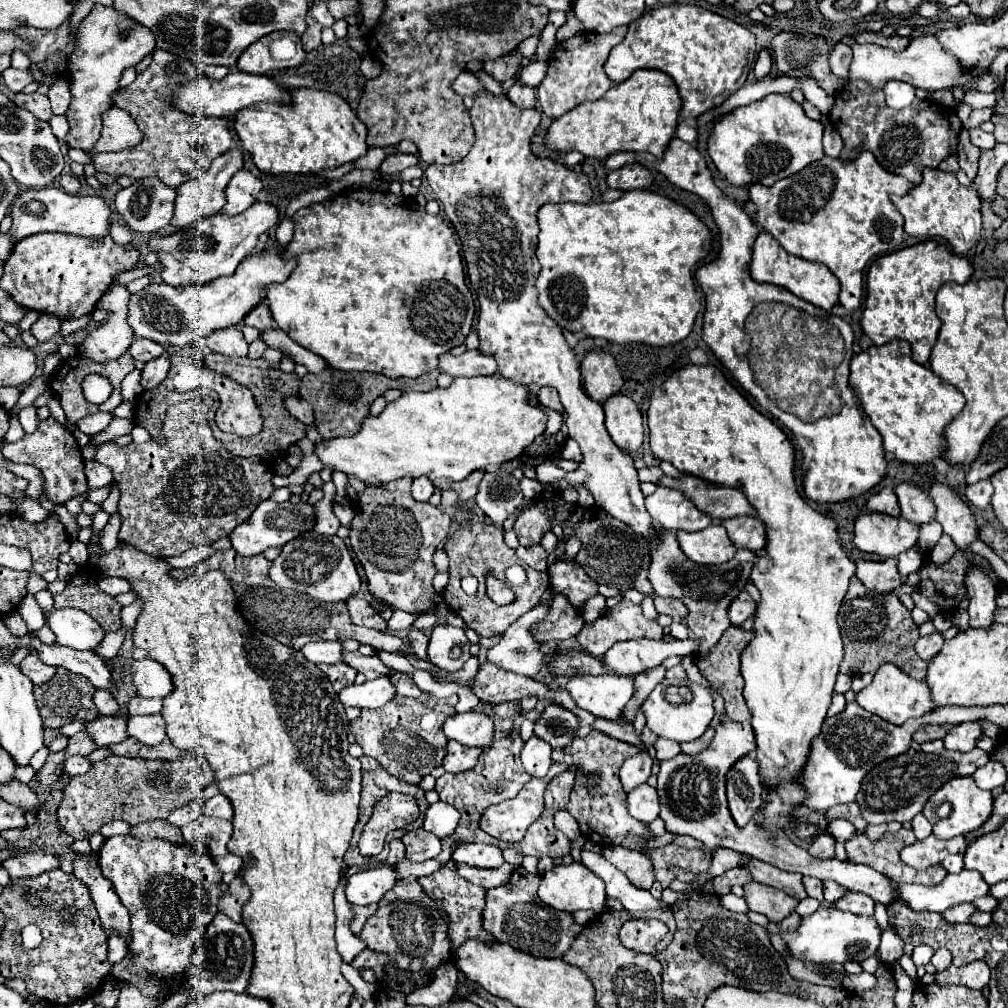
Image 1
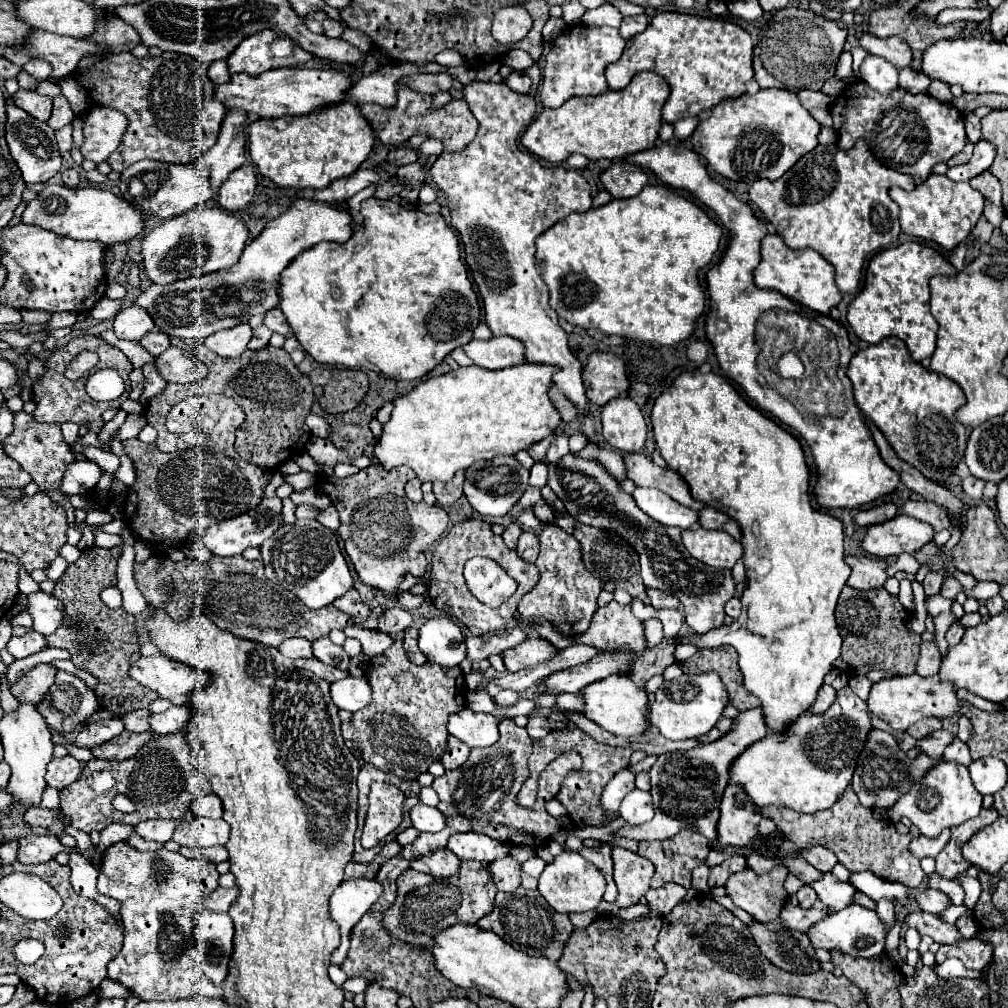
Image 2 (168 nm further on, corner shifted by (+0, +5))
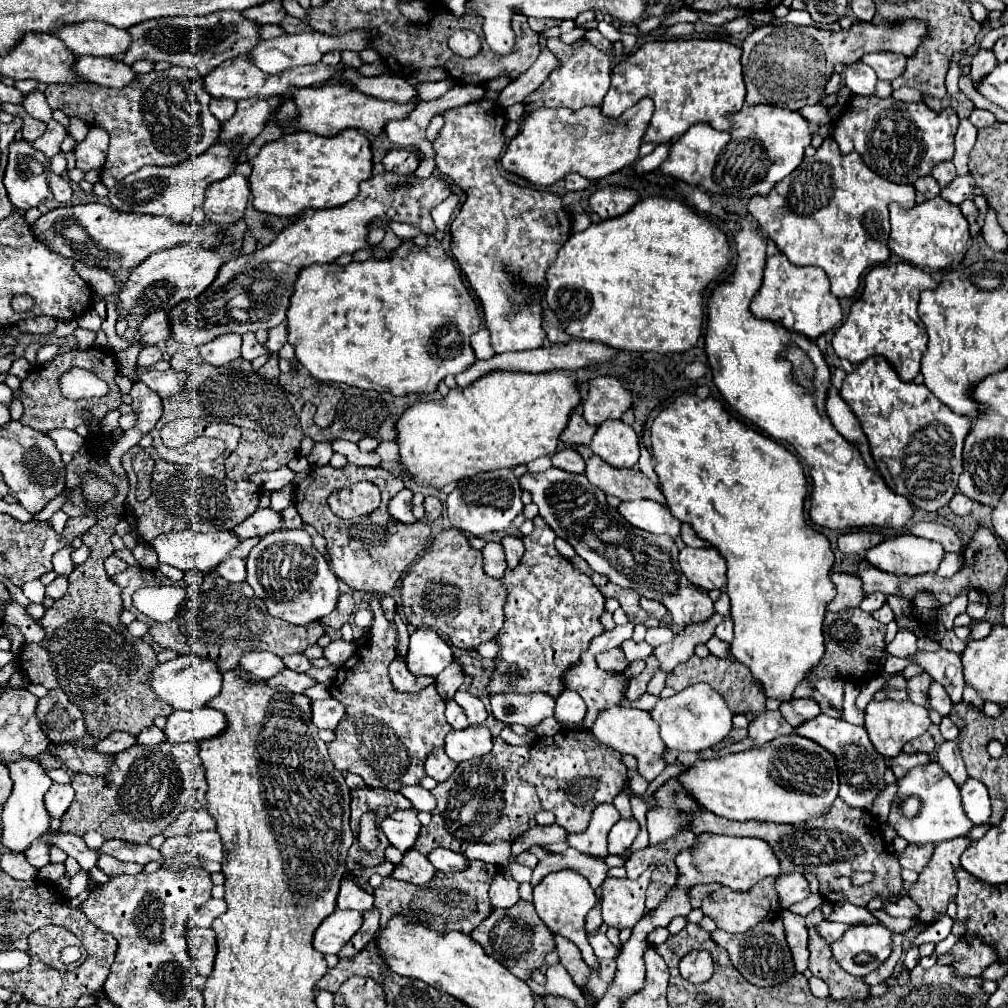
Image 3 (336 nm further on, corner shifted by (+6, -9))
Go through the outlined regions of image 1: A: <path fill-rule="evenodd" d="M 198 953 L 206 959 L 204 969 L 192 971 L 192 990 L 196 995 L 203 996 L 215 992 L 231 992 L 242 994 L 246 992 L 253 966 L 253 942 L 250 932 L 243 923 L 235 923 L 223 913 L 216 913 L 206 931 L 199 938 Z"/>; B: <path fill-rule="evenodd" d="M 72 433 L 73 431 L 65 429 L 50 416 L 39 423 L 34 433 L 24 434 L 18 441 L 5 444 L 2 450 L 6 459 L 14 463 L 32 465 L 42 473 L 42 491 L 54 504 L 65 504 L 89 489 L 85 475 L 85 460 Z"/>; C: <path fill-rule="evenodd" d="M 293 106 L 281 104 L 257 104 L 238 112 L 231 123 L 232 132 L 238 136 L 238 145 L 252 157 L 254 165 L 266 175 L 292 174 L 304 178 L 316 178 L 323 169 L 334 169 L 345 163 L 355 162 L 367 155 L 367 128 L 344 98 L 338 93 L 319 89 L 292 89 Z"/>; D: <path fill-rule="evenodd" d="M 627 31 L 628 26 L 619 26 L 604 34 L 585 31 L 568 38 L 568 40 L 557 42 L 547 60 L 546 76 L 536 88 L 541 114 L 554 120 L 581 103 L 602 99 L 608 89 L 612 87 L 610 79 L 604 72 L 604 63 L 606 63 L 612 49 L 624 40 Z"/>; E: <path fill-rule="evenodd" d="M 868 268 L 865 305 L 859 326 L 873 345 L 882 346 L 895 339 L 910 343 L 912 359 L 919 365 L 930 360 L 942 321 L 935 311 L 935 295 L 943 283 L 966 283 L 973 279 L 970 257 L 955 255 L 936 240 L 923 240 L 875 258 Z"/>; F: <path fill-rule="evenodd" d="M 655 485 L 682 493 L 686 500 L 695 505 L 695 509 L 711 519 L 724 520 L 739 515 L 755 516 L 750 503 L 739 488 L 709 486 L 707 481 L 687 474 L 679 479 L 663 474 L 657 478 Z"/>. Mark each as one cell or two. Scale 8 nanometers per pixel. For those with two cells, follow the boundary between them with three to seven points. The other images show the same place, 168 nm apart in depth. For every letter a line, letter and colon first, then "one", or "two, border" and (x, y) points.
A: one
B: one
C: one
D: one
E: one
F: one

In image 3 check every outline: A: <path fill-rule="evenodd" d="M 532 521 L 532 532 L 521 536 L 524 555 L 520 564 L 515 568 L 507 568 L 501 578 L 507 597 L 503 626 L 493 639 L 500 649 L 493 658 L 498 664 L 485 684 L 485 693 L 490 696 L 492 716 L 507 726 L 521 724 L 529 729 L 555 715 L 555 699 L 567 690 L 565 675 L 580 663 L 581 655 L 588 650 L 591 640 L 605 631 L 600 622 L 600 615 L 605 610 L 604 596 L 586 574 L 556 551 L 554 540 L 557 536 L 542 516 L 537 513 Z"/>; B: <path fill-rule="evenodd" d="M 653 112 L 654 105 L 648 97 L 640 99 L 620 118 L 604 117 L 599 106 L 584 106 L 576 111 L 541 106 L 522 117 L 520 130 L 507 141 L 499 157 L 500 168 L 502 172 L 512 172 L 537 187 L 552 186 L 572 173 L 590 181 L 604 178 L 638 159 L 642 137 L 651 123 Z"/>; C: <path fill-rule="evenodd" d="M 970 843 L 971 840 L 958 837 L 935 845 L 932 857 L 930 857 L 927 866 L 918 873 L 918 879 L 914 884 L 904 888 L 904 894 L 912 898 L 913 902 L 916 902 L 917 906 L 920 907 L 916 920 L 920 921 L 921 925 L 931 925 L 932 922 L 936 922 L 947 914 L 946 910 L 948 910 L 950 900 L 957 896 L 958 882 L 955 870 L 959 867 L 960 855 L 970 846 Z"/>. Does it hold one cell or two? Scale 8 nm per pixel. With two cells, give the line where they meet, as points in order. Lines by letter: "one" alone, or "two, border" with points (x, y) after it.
A: two, border (490, 697), (495, 693), (512, 692), (528, 694), (542, 691), (549, 693), (555, 698)
B: one
C: one

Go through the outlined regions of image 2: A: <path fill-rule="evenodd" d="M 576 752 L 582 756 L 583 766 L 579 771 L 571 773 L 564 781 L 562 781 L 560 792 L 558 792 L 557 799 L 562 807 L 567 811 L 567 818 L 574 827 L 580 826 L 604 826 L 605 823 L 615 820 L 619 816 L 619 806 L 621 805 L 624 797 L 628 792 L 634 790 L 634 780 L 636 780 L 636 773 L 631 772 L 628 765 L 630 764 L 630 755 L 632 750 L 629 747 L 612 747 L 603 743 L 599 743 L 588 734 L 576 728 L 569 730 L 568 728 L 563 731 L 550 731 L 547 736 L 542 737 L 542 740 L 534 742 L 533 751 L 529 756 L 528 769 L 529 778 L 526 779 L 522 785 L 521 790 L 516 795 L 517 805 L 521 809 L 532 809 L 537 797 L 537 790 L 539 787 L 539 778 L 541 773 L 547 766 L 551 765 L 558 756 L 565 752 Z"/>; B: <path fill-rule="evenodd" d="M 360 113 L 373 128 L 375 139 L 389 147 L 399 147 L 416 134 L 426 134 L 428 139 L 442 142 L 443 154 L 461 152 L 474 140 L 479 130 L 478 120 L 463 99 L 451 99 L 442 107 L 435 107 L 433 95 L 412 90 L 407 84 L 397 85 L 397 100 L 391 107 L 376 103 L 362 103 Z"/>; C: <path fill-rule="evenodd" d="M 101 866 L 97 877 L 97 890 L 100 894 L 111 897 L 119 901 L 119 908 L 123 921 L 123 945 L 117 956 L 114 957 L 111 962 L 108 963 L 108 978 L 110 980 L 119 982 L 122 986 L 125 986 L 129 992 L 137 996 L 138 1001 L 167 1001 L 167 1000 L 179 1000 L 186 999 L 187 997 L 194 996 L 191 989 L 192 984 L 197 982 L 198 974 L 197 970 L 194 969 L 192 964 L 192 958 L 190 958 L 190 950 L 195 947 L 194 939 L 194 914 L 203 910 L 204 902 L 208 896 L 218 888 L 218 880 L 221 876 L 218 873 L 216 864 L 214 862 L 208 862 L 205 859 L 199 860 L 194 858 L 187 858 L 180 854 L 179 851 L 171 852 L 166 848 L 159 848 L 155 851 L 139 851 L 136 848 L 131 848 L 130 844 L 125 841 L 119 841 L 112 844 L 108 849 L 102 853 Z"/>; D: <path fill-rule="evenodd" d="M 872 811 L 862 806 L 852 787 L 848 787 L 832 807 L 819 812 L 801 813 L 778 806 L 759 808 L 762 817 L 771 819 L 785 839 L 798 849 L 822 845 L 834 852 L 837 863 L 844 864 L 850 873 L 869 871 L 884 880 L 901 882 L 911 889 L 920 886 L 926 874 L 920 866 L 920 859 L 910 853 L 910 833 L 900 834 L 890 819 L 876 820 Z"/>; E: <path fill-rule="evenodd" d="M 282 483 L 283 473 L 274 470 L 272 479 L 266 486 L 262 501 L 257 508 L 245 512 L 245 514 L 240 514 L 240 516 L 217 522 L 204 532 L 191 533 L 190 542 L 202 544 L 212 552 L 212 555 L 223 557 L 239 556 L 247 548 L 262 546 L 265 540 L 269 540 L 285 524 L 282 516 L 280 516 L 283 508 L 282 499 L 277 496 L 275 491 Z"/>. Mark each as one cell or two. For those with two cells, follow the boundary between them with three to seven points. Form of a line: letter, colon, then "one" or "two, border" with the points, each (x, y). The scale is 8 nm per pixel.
A: two, border (627, 767), (619, 770), (602, 789), (599, 802), (609, 821)
B: one
C: one
D: one
E: one

